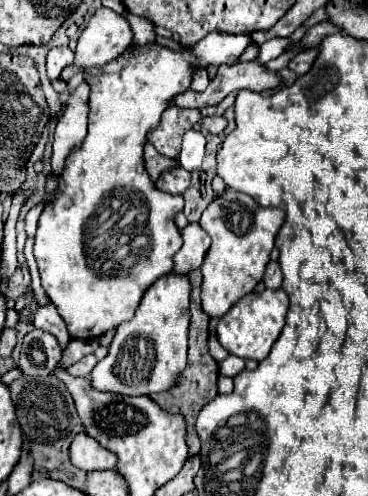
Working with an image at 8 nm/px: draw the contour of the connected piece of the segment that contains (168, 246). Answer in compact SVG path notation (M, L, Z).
M216 30L206 34L192 48L184 48L180 52L168 50L156 42L144 46L132 44L124 50L124 54L120 54L120 58L108 62L108 66L100 66L100 70L84 70L84 80L90 86L88 134L82 146L68 156L68 162L58 176L56 202L44 208L34 238L34 258L38 262L42 288L66 322L72 338L100 338L104 332L130 320L146 288L160 276L172 272L172 258L182 246L182 236L174 224L174 216L184 208L184 200L182 196L172 196L154 188L154 182L144 170L142 158L144 144L148 142L146 136L160 124L160 116L172 98L190 88L196 70L220 64L232 66L238 62L248 44L248 34L228 34Z

